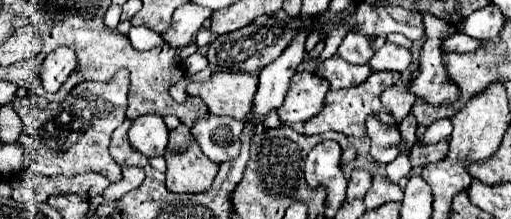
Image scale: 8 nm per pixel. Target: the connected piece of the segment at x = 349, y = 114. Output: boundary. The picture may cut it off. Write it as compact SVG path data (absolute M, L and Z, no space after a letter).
M379 71L379 73L371 73L371 77L361 83L359 87L349 87L349 89L341 89L341 91L329 91L327 97L325 97L325 105L323 109L311 117L309 121L305 121L303 125L303 133L305 135L321 135L321 133L327 133L327 131L339 131L347 137L365 137L367 135L367 129L365 129L365 121L369 115L377 117L383 125L395 125L397 121L393 119L393 115L389 115L389 111L383 107L381 103L381 93L399 83L401 81L401 75L399 73L393 73L393 71Z

